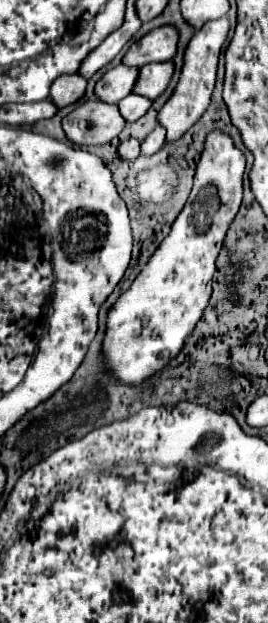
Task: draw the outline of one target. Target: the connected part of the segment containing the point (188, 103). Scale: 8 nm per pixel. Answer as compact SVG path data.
M224 16L220 20L204 24L188 42L188 46L184 50L184 64L180 70L180 80L178 80L172 96L166 100L166 104L160 108L160 112L156 116L158 124L162 128L166 128L166 142L178 140L206 112L206 108L210 104L212 90L214 90L214 82L216 82L216 68L218 68L220 50L222 50L226 36L228 36L228 30L230 30L230 22Z

